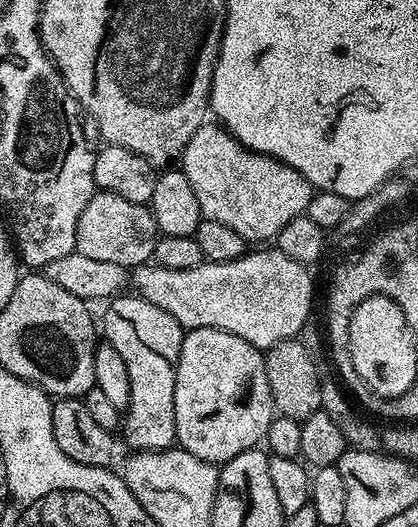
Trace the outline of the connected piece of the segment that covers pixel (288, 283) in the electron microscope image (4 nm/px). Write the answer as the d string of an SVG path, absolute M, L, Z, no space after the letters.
M256 248L253 252L246 252L241 258L235 258L229 262L209 262L204 261L198 268L186 268L185 270L175 270L174 268L162 268L155 264L145 264L135 267L130 274L130 282L134 287L135 293L139 297L145 298L150 304L154 304L157 308L162 308L162 312L170 312L170 316L174 316L174 320L178 320L178 324L183 326L185 331L197 330L198 328L218 328L222 332L230 332L234 336L238 336L242 340L246 340L246 344L255 346L261 352L267 352L271 346L278 344L287 338L295 338L301 332L300 329L308 322L308 313L312 310L312 270L307 265L299 263L297 260L290 259L277 248Z

